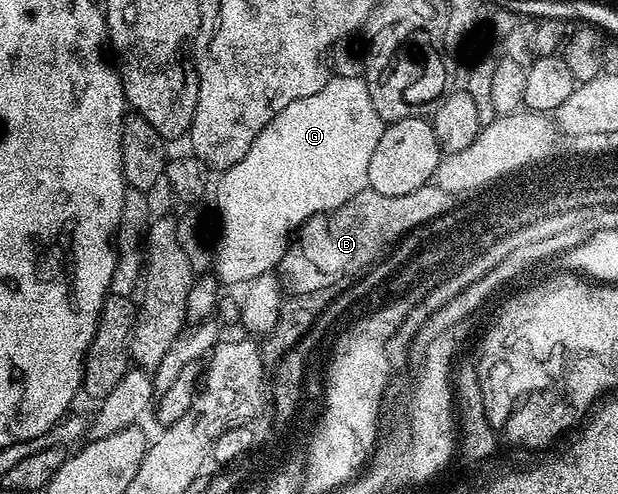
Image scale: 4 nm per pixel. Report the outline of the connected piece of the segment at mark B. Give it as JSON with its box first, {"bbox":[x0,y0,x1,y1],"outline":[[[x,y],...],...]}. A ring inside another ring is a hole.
{"bbox":[276,181,452,295],"outline":[[[434,181],[400,197],[388,197],[385,193],[369,189],[356,193],[356,197],[344,201],[344,205],[335,211],[314,215],[298,228],[276,268],[281,286],[290,295],[338,287],[345,275],[354,277],[373,267],[397,244],[394,243],[397,239],[404,238],[406,234],[409,236],[417,226],[435,222],[437,212],[442,212],[442,208],[448,209],[452,202],[452,197],[448,197],[448,193]]]}

